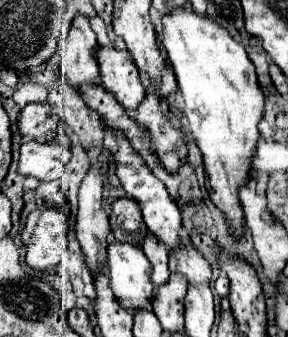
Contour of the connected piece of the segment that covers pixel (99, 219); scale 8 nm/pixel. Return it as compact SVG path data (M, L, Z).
M100 159L90 161L92 167L78 193L78 215L76 215L76 235L86 259L86 265L92 271L106 267L106 249L110 223L108 215L102 209L102 177L100 177Z

